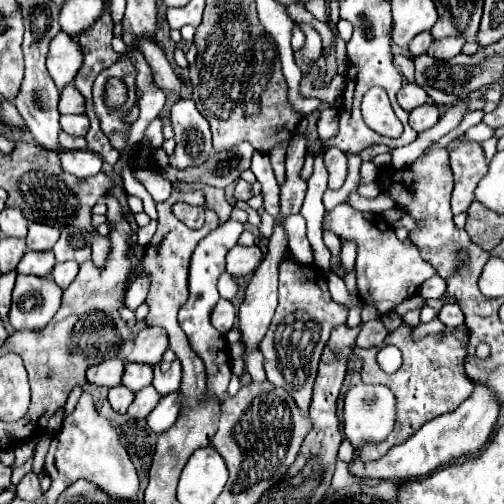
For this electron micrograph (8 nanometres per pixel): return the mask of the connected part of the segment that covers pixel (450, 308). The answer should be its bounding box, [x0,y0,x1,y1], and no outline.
[438,302,464,328]

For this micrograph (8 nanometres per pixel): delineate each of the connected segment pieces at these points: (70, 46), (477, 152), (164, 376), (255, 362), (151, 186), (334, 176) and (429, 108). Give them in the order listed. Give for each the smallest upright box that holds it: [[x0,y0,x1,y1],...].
[[46,32,82,90],[450,142,488,212],[154,350,182,396],[248,350,266,382],[133,169,172,203],[324,146,346,190],[410,102,440,132]]

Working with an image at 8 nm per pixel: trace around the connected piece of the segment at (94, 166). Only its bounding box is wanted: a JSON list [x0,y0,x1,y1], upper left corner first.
[58,149,102,178]

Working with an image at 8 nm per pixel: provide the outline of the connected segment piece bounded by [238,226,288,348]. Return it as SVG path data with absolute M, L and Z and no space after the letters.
M274 226L274 234L270 236L270 242L268 242L268 254L266 254L264 262L258 266L258 270L254 272L254 276L252 276L248 288L246 288L244 302L242 302L240 312L238 312L242 342L244 342L246 348L256 348L260 344L260 340L264 338L264 334L270 326L270 320L274 316L274 310L276 310L276 304L278 304L278 264L280 264L280 260L284 260L286 246L288 246L286 232L280 230L278 226Z

